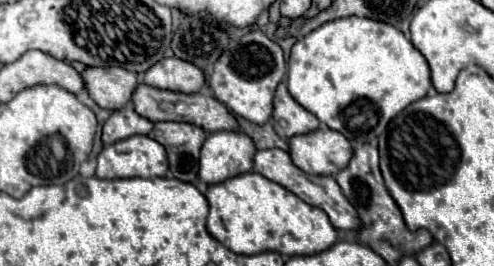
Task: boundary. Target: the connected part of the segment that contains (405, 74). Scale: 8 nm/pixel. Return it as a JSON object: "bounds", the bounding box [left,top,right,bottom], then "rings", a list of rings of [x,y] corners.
{"bounds":[288,16,432,142],"rings":[[[360,16],[338,18],[318,26],[292,46],[288,60],[288,90],[292,98],[330,130],[344,134],[350,142],[376,140],[376,136],[386,130],[388,122],[398,112],[402,112],[402,108],[406,108],[414,100],[424,98],[430,86],[432,82],[428,62],[412,46],[412,42],[406,40],[406,36],[398,28]]]}

